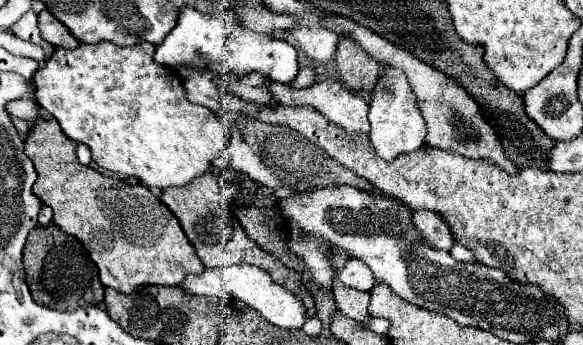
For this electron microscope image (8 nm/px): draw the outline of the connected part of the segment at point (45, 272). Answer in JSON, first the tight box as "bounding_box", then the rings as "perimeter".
{"bounding_box":[23,226,103,310],"perimeter":[[[57,226],[41,228],[29,232],[29,240],[23,248],[23,266],[27,274],[27,286],[37,304],[57,310],[75,310],[79,306],[93,306],[103,302],[103,286],[99,282],[97,268],[87,256],[79,240],[65,234]]]}

